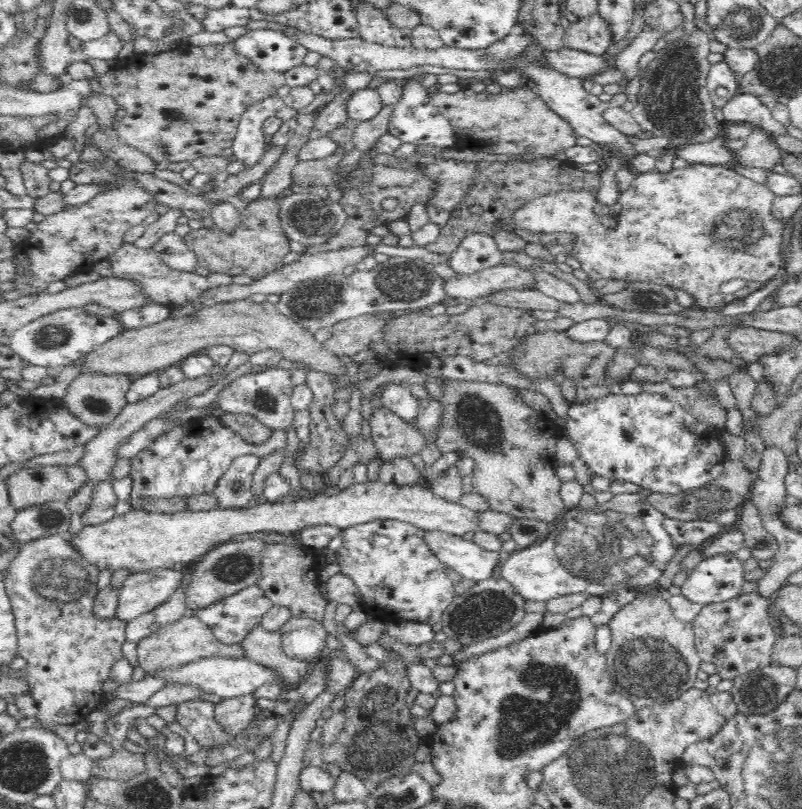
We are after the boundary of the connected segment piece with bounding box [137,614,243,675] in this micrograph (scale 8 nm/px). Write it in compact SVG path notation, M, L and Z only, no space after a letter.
M185 614L180 620L163 626L154 634L137 642L139 666L148 674L154 674L160 668L176 668L200 658L220 656L224 658L243 658L241 645L222 642L212 631L212 627L196 615Z

